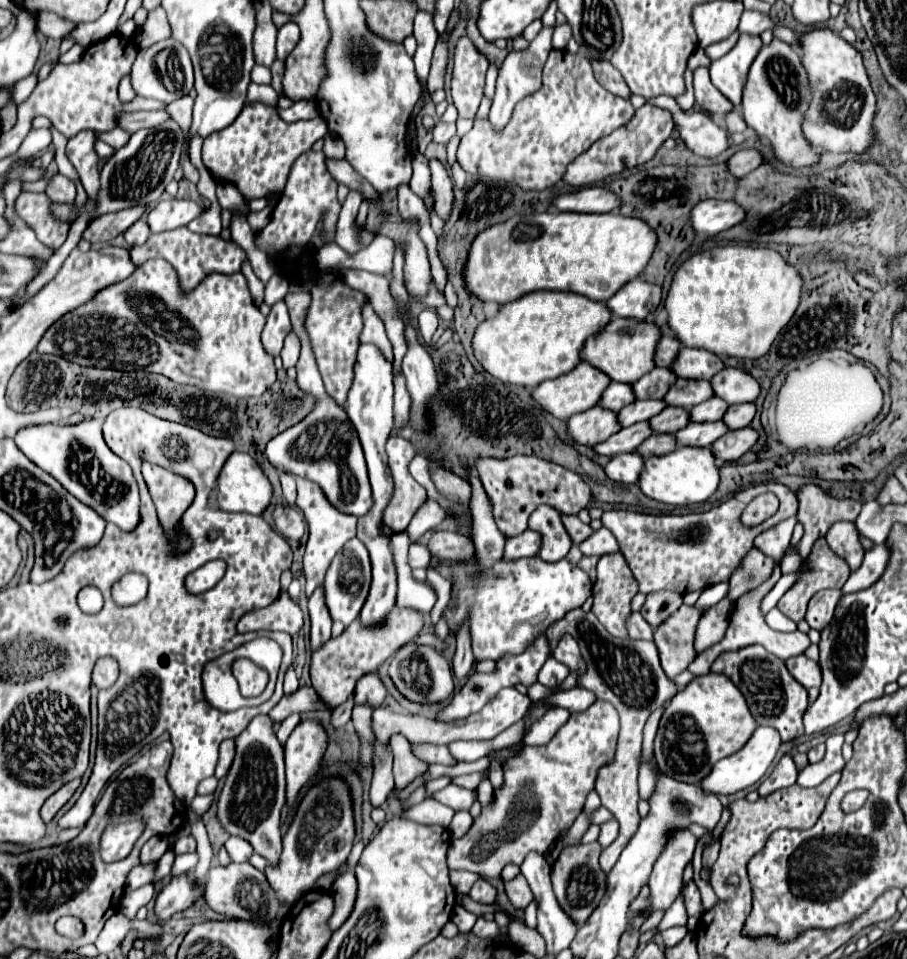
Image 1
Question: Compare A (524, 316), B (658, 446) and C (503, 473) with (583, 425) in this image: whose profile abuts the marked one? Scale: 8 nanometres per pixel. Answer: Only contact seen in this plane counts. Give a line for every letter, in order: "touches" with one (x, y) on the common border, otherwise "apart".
A: apart
B: apart
C: apart

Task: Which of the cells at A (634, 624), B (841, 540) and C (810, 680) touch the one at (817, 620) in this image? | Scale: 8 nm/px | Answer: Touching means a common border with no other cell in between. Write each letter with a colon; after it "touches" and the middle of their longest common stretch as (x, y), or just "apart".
A: apart
B: apart
C: apart

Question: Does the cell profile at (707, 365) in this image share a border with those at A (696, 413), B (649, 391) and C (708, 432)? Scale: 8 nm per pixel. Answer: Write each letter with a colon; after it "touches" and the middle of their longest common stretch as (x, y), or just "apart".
A: apart
B: touches (673, 372)
C: apart

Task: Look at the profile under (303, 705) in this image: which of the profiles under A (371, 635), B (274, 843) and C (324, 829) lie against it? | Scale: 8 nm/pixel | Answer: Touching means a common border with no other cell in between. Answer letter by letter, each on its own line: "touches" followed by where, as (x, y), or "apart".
A: touches (320, 697)
B: touches (271, 719)
C: apart

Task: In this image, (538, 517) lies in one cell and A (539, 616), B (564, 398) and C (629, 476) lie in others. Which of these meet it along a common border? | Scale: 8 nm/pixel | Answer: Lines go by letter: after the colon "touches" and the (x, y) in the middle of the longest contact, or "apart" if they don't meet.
A: touches (549, 562)
B: apart
C: apart

